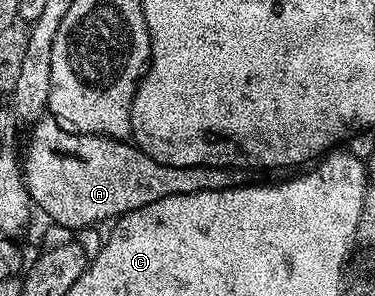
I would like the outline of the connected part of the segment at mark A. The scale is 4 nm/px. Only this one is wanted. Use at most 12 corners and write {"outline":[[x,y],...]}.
{"outline":[[31,125],[31,203],[88,230],[158,198],[235,188],[243,171],[175,168],[135,143]]}

